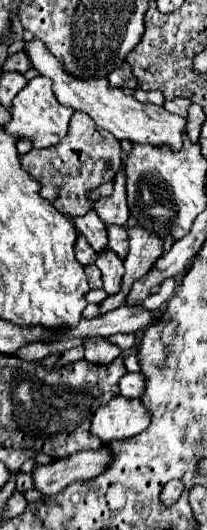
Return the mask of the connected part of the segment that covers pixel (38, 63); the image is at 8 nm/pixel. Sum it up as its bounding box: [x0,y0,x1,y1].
[23,38,185,150]

